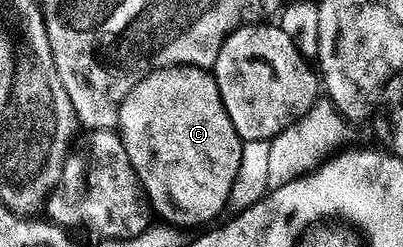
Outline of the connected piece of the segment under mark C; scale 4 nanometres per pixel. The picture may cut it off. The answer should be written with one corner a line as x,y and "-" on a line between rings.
179,64
177,68
155,68
149,72
122,100
116,131
122,138
128,162
132,162
136,170
151,209
157,215
159,212
165,223
187,230
208,223
210,216
227,211
244,141
236,134
228,110
224,110
220,90
207,69

